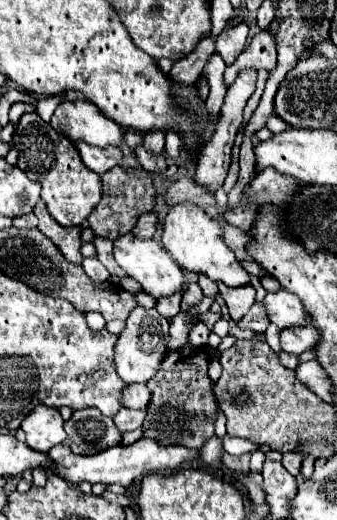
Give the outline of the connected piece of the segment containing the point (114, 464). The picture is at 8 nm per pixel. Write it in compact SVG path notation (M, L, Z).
M142 437L140 441L132 443L132 445L116 445L116 447L110 447L106 449L106 453L98 453L94 457L78 457L74 455L68 445L60 443L60 445L54 445L50 451L48 451L48 457L50 461L54 463L54 469L58 473L58 477L62 477L68 485L80 485L82 481L88 481L88 483L120 483L124 487L128 487L136 477L140 475L146 475L146 473L156 473L156 471L174 471L176 467L180 467L182 463L186 461L192 461L198 457L198 451L194 449L186 449L186 447L180 447L180 445L160 445L156 443L154 439L146 439Z

